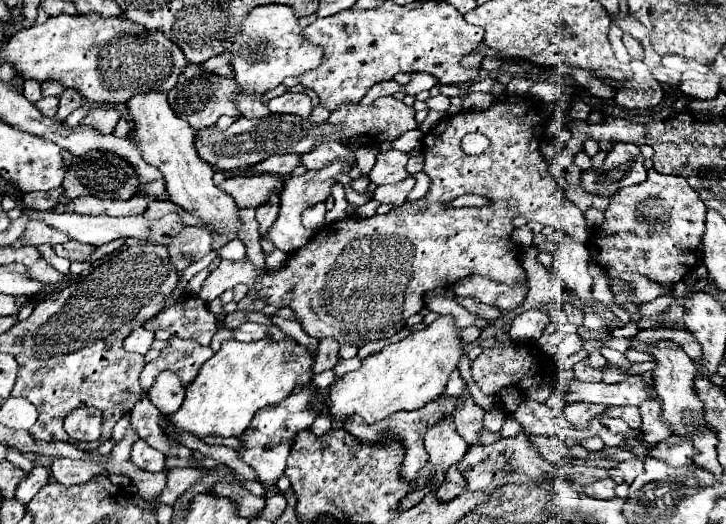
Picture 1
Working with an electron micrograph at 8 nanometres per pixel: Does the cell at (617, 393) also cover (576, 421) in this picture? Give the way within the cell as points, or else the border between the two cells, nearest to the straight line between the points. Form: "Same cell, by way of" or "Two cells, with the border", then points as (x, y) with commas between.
Two cells, with the border (565, 405), (573, 404), (574, 402), (589, 402), (599, 405), (605, 405)

